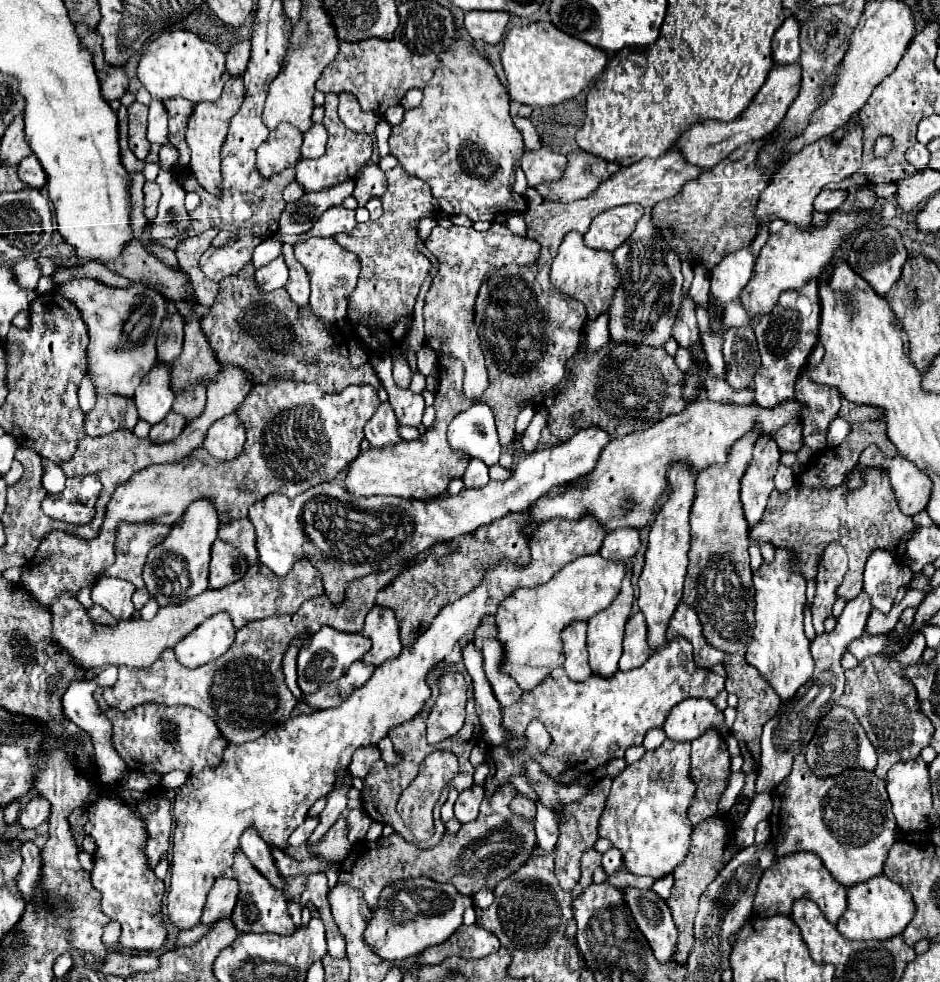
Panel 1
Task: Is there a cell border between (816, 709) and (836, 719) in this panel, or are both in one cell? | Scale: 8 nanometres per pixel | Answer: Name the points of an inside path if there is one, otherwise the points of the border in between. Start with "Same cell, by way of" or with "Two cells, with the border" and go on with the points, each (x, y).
Two cells, with the border (804, 753), (811, 740), (813, 740), (813, 736), (815, 736), (819, 722), (824, 717), (827, 717), (827, 714), (838, 705)

